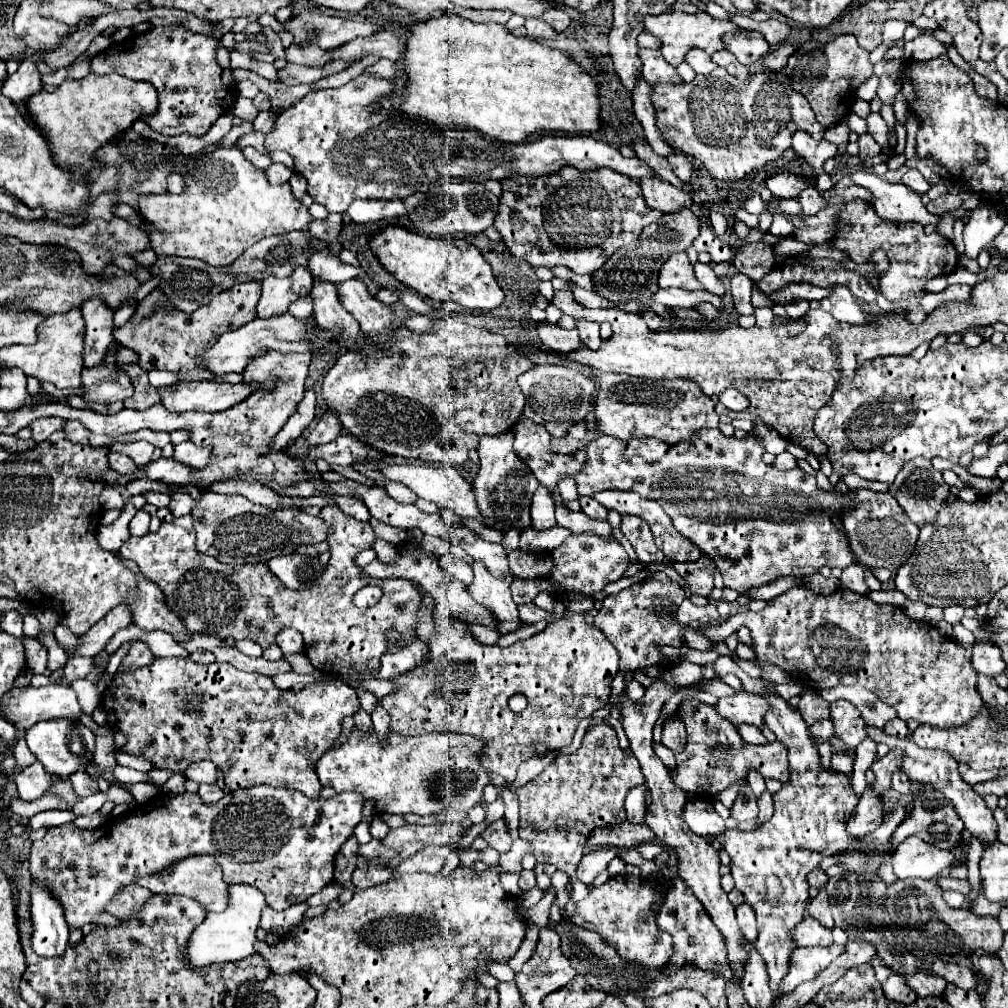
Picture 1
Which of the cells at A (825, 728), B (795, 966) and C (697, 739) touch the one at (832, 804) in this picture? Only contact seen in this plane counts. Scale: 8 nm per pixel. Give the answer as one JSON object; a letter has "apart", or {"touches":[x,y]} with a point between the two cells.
{"A":{"touches":[812,736]},"B":{"touches":[787,970]},"C":{"touches":[787,759]}}

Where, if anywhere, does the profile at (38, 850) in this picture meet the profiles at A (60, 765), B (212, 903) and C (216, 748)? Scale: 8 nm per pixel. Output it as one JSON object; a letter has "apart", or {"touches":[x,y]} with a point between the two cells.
{"A":"apart","B":{"touches":[186,858]},"C":{"touches":[275,786]}}

